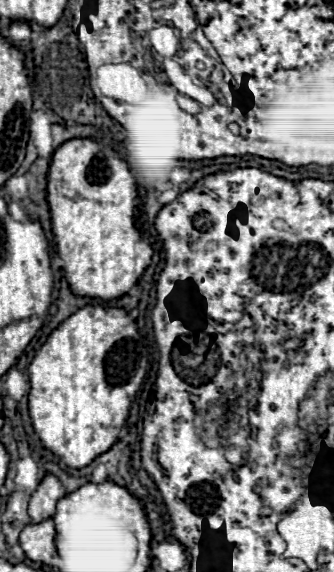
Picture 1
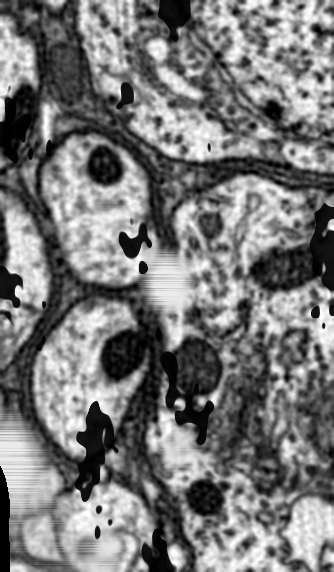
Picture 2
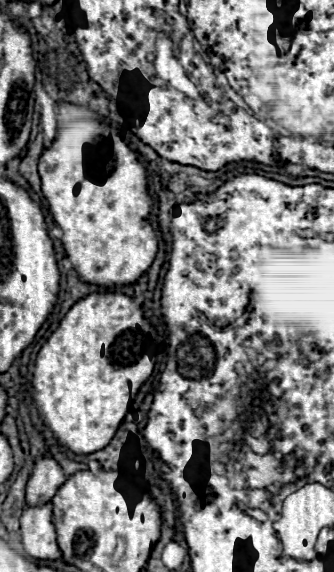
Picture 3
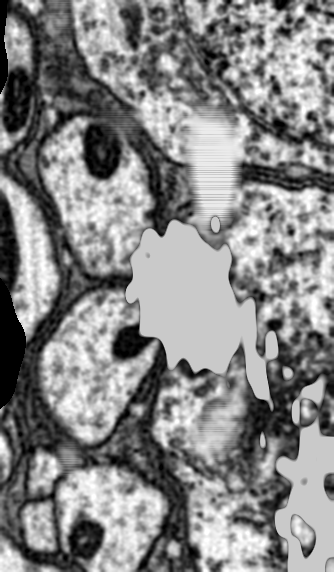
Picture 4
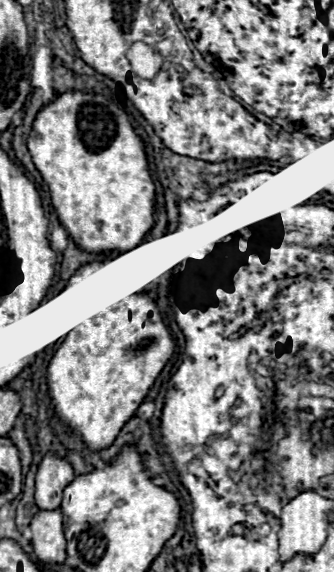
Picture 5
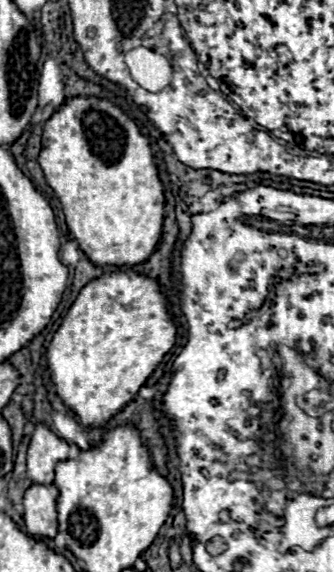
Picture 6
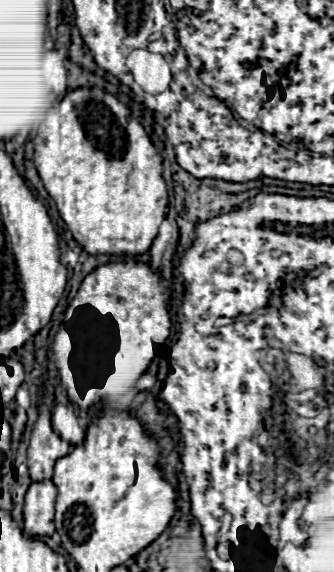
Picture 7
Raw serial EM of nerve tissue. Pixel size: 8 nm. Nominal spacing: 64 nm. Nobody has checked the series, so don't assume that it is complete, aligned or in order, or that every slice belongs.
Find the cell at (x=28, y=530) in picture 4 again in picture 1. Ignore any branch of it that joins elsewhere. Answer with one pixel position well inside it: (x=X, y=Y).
(x=38, y=542)

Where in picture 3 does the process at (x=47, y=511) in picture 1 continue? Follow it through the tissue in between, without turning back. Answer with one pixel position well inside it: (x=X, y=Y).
(x=48, y=477)

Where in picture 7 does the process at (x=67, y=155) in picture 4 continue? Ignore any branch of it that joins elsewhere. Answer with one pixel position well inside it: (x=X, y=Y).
(x=107, y=176)

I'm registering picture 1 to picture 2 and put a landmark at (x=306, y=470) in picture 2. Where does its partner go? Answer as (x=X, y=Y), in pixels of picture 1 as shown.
(x=304, y=466)

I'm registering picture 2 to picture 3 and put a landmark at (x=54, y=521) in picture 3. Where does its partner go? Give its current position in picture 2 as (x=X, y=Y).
(x=55, y=521)

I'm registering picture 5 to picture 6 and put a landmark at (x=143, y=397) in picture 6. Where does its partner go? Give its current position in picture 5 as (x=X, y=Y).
(x=147, y=405)

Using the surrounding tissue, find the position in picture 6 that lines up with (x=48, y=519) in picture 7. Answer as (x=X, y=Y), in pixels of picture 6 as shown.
(x=50, y=515)

